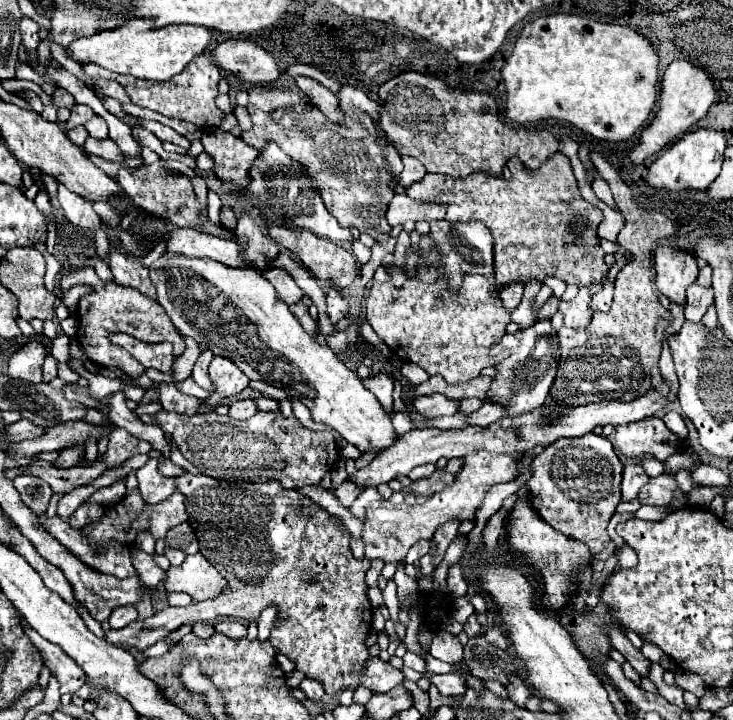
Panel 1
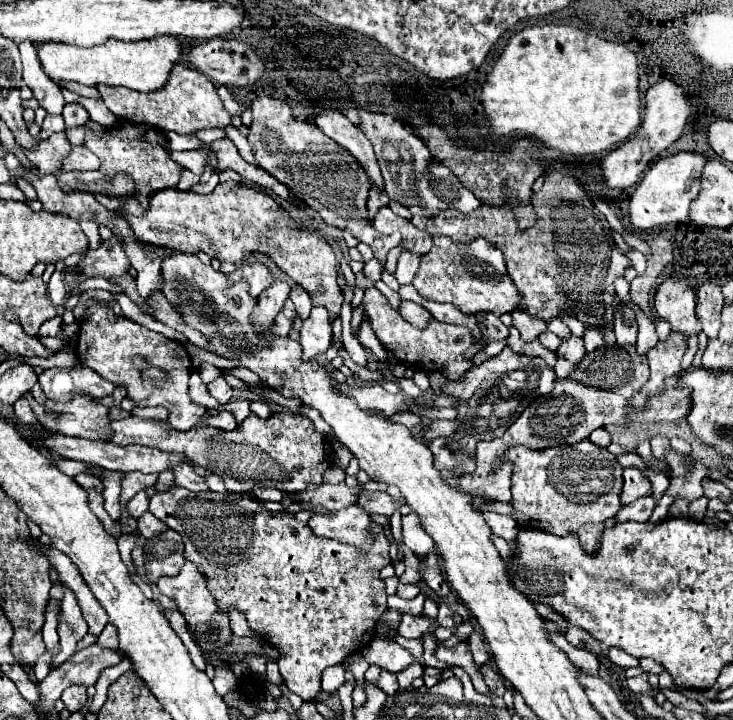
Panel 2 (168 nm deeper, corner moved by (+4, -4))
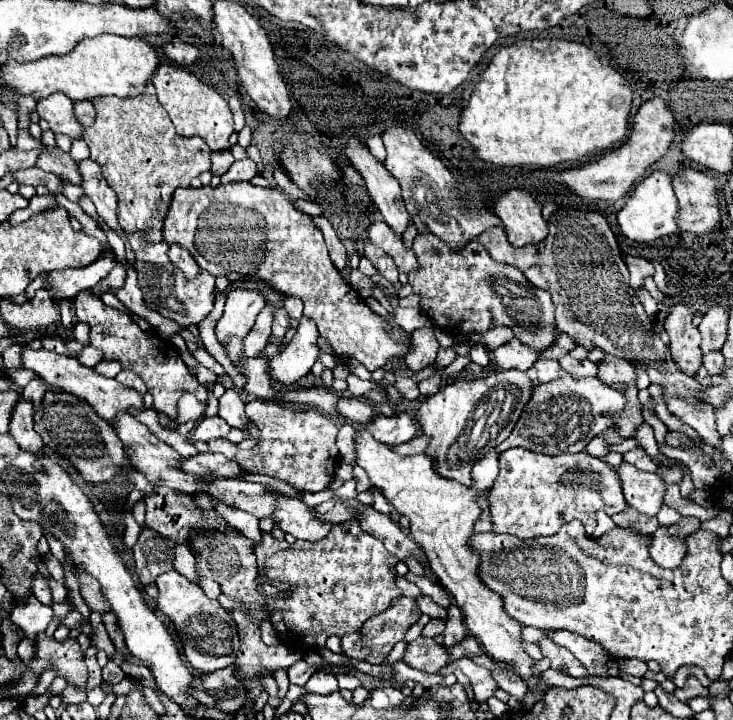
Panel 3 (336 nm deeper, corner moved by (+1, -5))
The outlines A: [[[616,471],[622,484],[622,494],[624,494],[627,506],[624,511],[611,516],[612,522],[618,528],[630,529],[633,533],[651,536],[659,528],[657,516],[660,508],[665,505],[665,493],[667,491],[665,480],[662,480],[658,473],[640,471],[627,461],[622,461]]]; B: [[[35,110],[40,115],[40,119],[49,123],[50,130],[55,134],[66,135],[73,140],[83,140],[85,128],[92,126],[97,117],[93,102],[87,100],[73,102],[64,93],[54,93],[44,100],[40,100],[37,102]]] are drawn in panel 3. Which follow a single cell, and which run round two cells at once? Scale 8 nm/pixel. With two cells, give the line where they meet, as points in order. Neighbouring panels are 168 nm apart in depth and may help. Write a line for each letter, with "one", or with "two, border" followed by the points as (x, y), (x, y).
A: two, border (627, 506), (636, 508), (645, 515), (656, 517)
B: two, border (74, 102), (73, 110), (75, 117), (85, 127)

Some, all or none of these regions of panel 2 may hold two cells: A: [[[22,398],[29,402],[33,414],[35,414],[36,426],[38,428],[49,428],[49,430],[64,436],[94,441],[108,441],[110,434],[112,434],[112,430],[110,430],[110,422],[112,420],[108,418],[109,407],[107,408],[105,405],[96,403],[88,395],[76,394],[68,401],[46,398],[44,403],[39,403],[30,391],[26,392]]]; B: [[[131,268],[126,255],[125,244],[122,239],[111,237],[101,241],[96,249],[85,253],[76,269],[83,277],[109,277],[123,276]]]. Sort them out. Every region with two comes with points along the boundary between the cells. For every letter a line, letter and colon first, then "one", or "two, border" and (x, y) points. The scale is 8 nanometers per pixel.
A: one
B: one

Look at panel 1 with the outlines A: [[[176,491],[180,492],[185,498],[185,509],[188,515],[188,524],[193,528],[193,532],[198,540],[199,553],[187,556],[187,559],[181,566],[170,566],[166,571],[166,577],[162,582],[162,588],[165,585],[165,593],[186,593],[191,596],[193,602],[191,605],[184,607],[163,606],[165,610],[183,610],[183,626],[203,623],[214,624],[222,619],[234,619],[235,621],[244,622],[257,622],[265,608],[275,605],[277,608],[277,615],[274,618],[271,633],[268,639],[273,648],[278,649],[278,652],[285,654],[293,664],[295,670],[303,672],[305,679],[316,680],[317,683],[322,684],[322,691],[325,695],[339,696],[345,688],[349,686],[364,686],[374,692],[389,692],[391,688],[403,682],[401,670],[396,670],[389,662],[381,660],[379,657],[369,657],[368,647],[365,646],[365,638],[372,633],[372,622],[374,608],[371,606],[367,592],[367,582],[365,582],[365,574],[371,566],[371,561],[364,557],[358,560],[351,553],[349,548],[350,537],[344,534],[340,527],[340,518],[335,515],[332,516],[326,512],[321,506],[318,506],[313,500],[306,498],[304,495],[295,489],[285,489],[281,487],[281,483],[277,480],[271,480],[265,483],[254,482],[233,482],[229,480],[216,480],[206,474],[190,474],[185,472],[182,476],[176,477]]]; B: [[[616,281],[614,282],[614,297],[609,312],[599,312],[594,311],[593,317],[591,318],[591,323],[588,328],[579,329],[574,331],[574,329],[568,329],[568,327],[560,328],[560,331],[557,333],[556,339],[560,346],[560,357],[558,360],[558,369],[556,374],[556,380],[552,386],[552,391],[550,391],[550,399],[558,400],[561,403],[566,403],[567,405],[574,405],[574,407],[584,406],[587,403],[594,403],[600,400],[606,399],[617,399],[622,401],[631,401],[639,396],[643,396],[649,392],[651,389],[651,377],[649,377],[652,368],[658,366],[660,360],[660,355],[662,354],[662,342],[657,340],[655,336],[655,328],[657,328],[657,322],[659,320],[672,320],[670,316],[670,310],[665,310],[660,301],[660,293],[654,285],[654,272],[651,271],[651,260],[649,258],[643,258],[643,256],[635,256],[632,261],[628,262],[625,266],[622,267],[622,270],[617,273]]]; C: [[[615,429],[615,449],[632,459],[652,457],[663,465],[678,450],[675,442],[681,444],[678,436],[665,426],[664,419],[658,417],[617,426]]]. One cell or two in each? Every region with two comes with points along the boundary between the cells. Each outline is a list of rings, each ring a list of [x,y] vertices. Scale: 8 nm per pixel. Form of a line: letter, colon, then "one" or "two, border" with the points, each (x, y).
A: two, border (199, 553), (225, 579), (225, 584), (215, 597), (193, 601)
B: one
C: one

